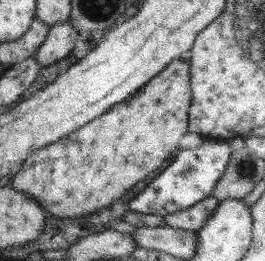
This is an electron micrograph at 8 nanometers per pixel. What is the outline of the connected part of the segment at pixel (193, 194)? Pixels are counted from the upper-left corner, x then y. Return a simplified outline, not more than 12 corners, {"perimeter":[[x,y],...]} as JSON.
{"perimeter":[[205,139],[181,150],[131,201],[166,216],[213,192],[232,153]]}

